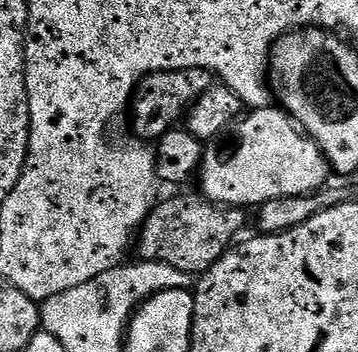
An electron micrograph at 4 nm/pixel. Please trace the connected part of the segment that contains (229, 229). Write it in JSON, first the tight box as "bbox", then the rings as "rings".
{"bbox":[137,195,247,275],"rings":[[[202,195],[196,197],[171,197],[168,201],[160,200],[143,222],[143,228],[137,233],[138,256],[144,261],[160,261],[169,267],[177,267],[177,271],[185,271],[192,275],[202,275],[213,268],[236,244],[239,232],[247,225],[247,217],[242,208],[215,205]]]}

